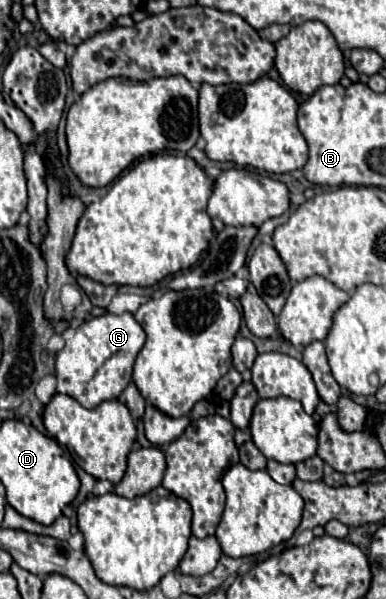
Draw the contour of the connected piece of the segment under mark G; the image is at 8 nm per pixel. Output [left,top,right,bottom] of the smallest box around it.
[55,312,145,408]

